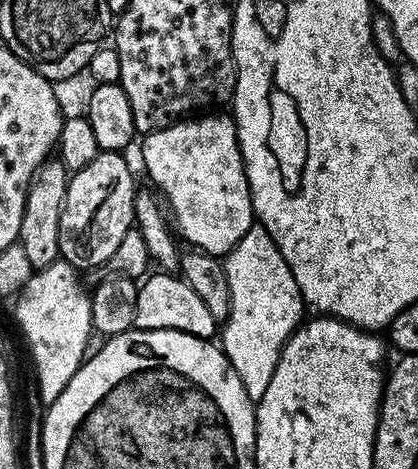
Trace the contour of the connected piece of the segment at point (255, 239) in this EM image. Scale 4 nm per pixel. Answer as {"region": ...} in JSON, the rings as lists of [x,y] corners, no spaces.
{"region":[[[264,227],[246,229],[242,241],[223,256],[222,262],[226,281],[230,281],[230,313],[222,323],[222,350],[246,393],[253,401],[259,401],[270,386],[270,377],[274,377],[280,351],[305,318],[304,298],[294,273],[290,273],[290,265],[286,265],[286,257],[282,257],[274,237]]]}

